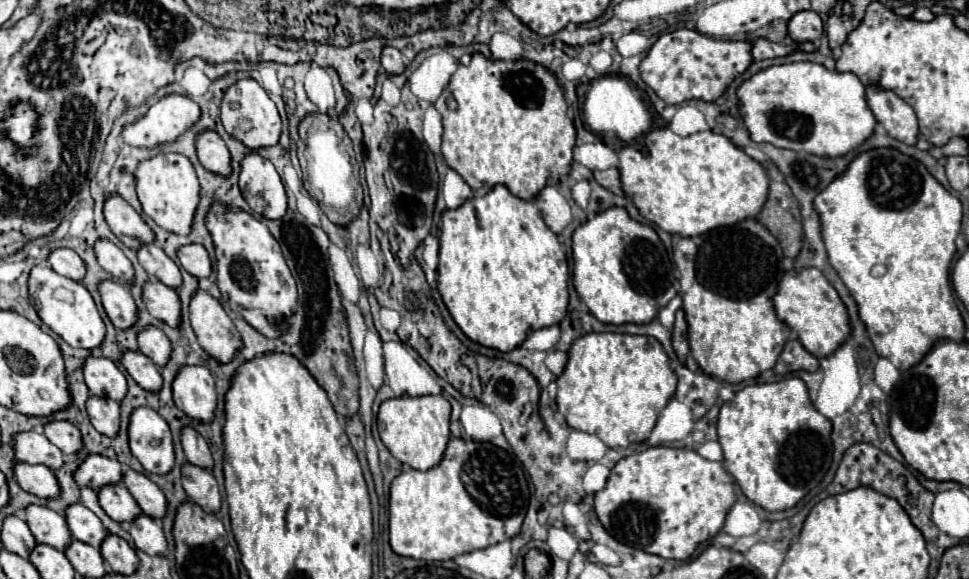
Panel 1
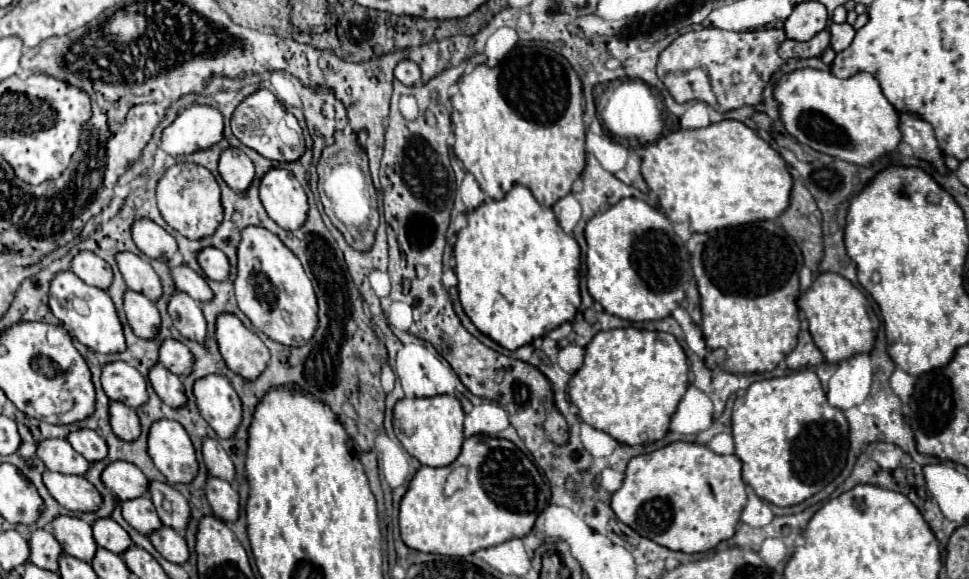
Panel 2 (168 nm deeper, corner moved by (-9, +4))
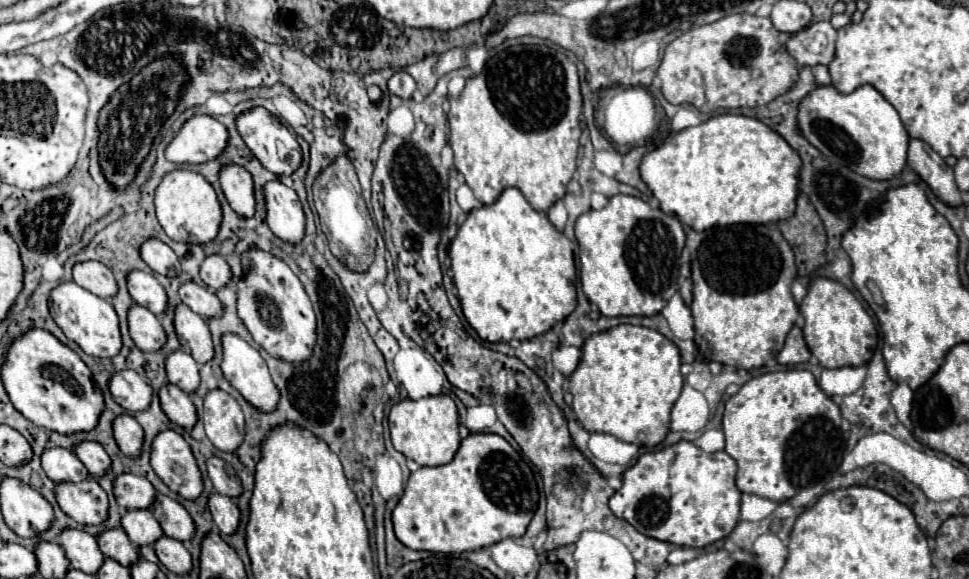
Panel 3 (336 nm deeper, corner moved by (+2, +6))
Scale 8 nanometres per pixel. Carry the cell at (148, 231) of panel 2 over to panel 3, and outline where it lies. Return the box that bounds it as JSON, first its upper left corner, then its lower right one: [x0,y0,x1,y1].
[141,238,181,278]

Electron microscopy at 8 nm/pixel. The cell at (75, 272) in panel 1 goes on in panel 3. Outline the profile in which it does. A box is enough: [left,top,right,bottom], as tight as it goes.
[73,260,117,298]

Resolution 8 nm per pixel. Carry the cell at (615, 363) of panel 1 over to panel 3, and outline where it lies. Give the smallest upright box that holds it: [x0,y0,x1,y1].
[569,324,683,446]

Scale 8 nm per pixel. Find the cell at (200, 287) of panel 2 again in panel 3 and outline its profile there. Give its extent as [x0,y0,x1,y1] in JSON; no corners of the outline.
[179,282,223,320]

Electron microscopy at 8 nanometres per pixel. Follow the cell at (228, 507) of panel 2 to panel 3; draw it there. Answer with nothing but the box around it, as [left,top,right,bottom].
[209,494,241,534]

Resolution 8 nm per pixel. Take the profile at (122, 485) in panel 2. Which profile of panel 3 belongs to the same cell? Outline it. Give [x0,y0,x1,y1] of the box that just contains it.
[115,474,157,510]

